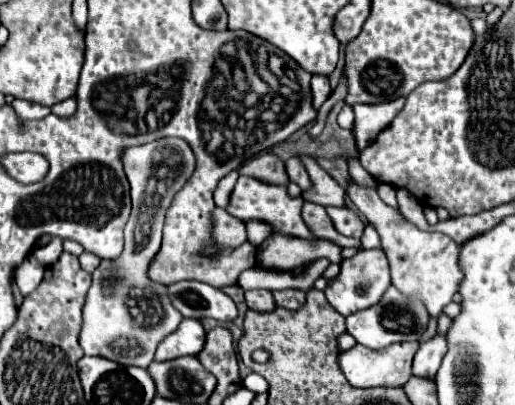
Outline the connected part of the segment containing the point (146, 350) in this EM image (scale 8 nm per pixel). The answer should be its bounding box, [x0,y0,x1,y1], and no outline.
[79,137,195,367]

